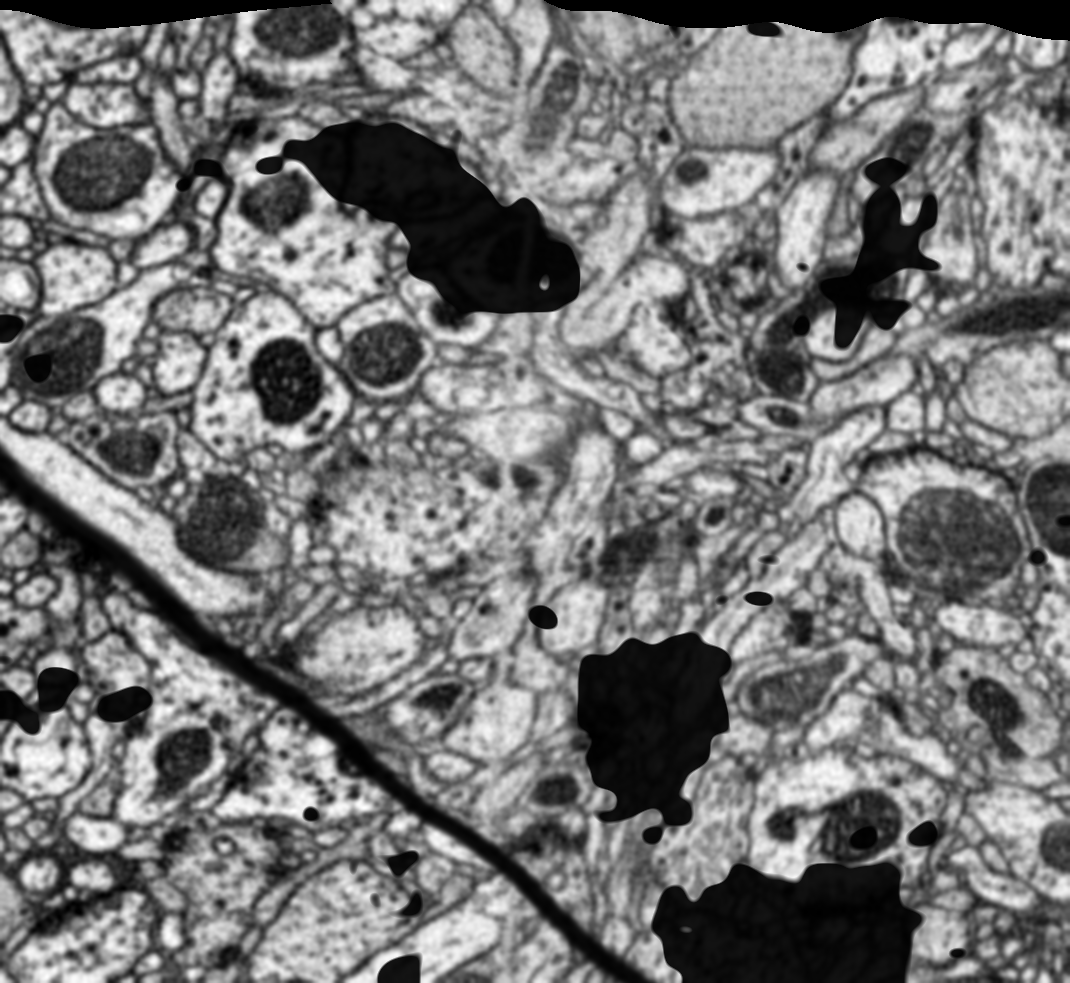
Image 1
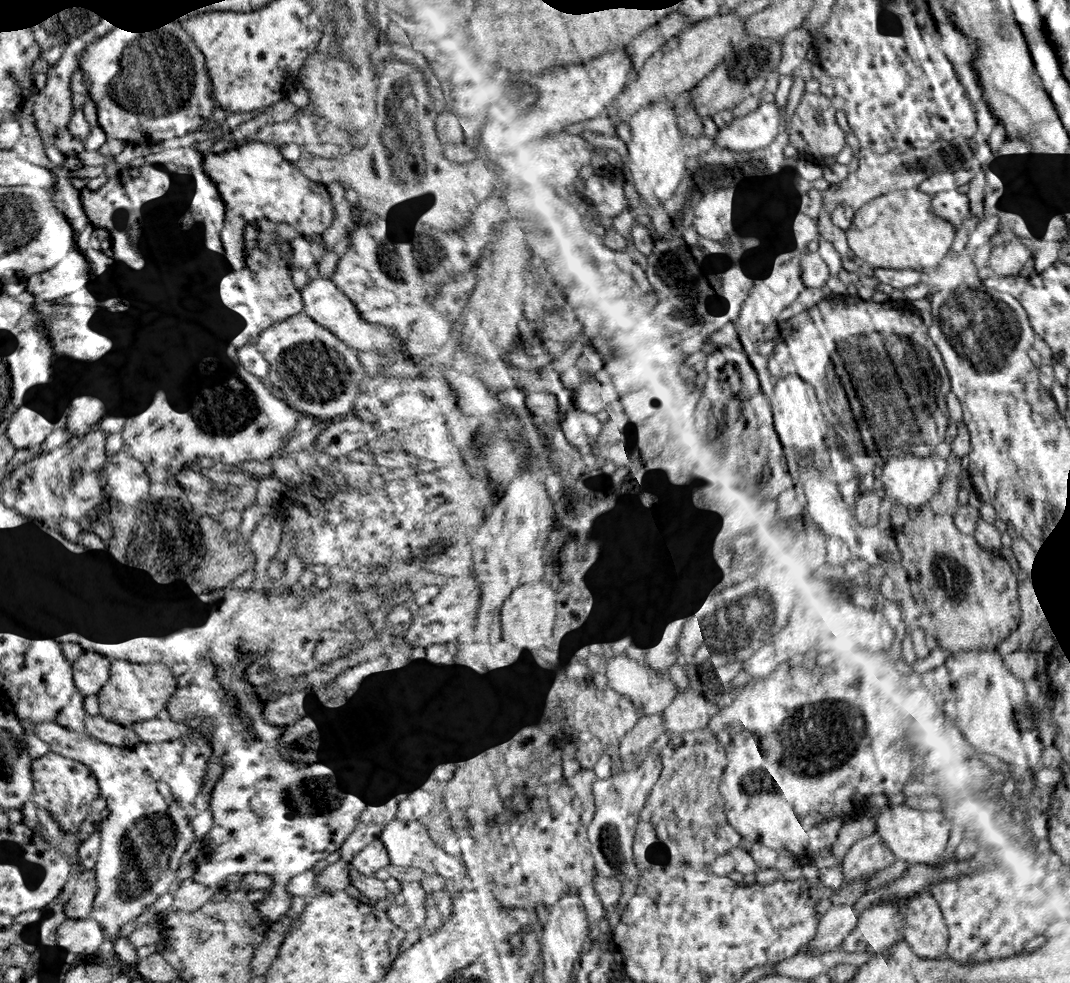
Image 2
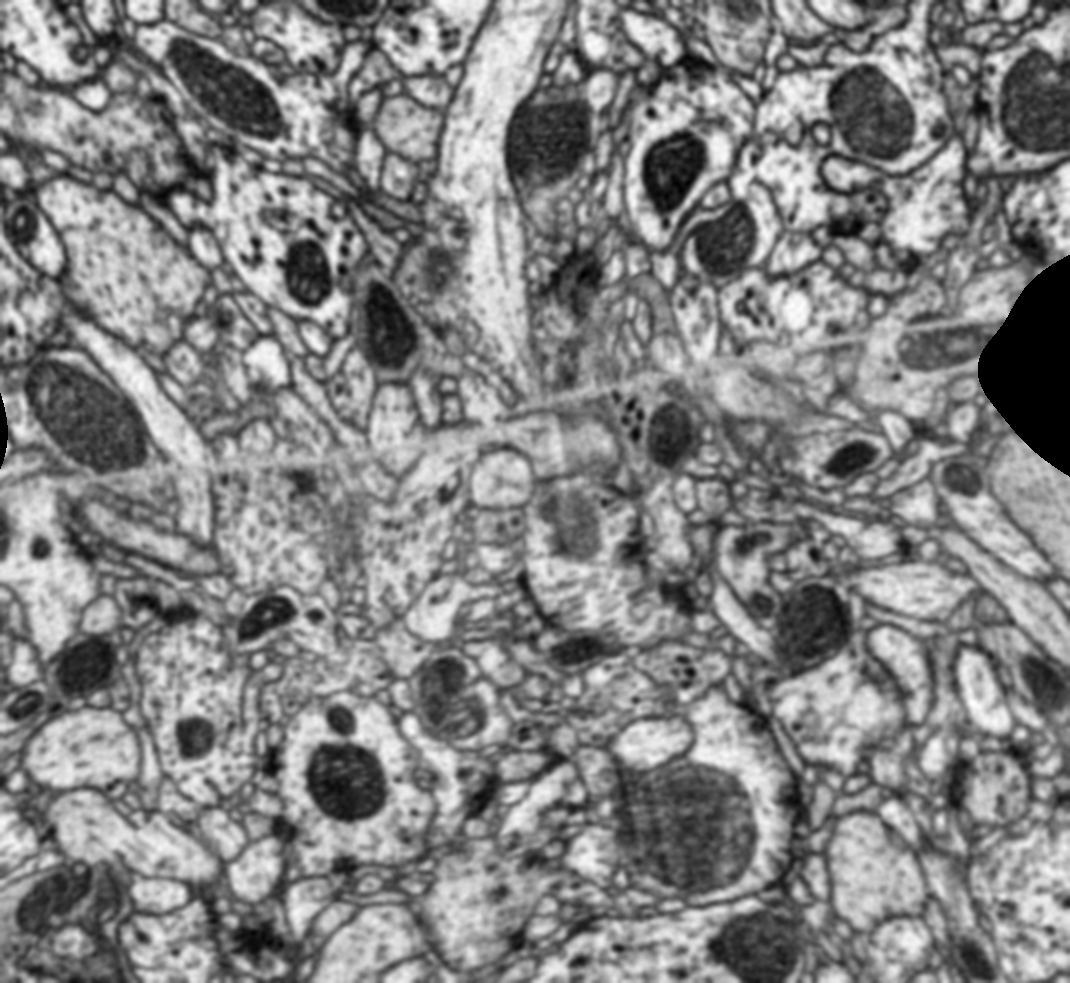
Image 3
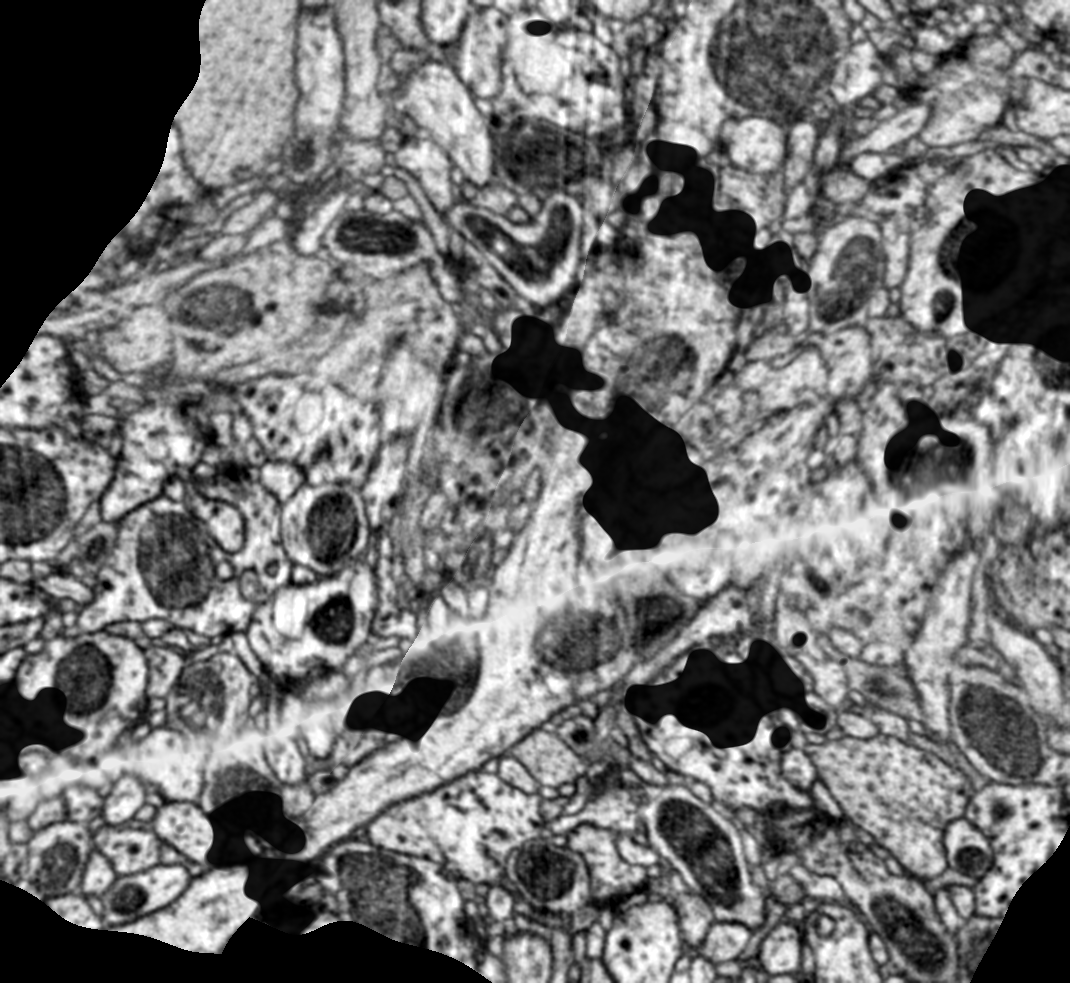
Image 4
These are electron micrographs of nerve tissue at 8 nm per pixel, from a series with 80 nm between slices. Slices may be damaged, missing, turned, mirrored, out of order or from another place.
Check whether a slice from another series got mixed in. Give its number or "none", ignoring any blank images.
none

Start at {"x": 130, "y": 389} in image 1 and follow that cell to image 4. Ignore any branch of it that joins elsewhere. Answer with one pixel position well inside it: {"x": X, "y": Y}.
{"x": 284, "y": 757}

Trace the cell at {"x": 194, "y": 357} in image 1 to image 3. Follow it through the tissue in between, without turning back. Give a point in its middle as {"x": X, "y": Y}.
{"x": 659, "y": 41}

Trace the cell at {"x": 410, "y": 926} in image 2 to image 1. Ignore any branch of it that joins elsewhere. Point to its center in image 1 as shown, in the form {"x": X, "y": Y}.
{"x": 430, "y": 873}

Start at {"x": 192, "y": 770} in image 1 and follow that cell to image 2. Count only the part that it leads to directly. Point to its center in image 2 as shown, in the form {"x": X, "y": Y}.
{"x": 147, "y": 786}

